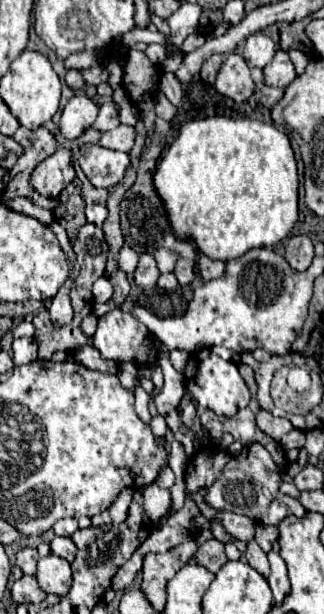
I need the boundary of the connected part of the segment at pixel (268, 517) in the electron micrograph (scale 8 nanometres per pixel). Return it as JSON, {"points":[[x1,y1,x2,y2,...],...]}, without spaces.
{"points":[[254,442,246,446,238,456,230,458,230,462,224,466,222,476,206,490,204,498,216,510,244,514,258,524,278,524,282,518,290,514,302,518,306,510,296,498,280,494,280,480,282,480,280,468,272,460,270,452,262,444]]}

